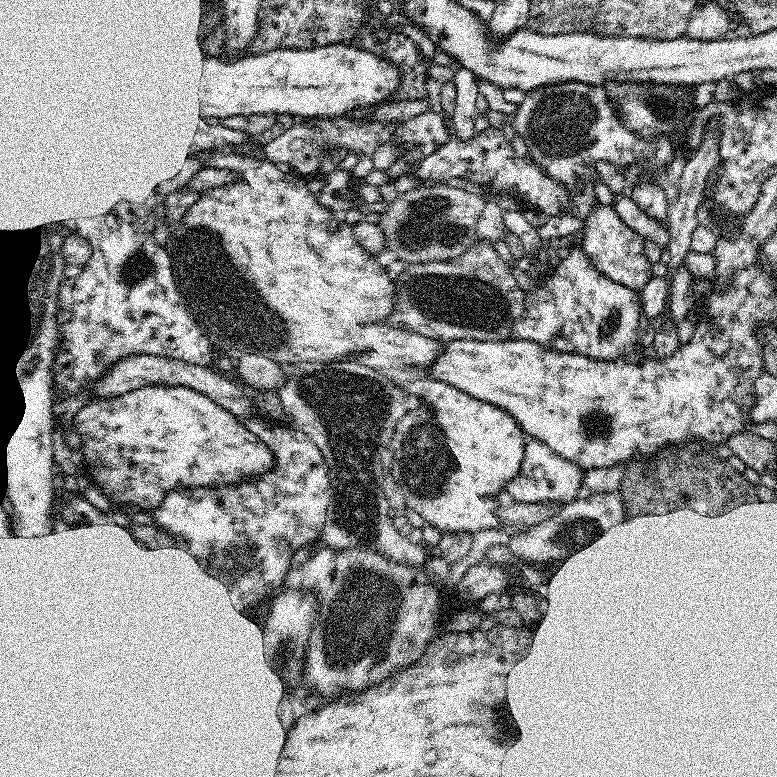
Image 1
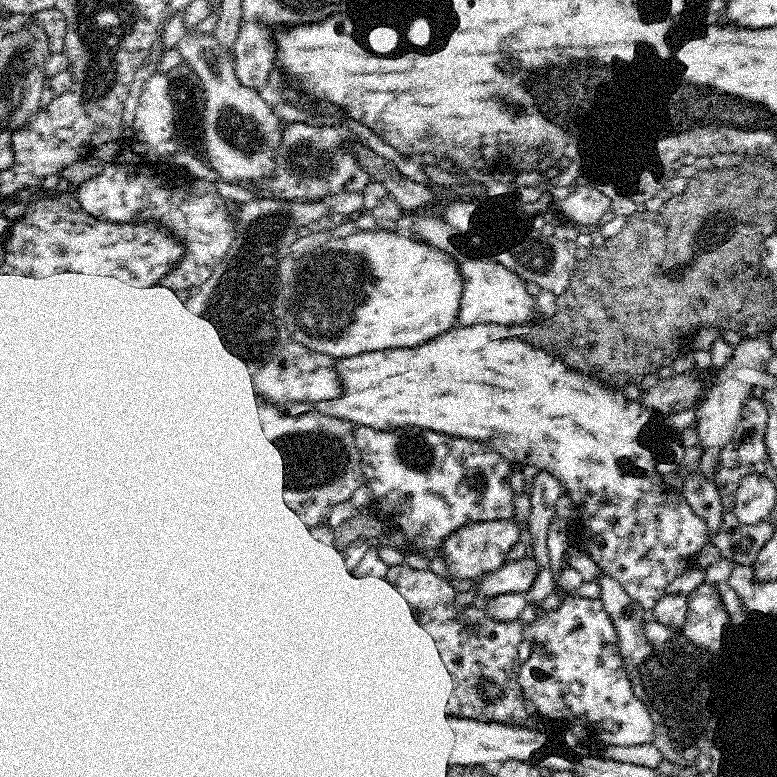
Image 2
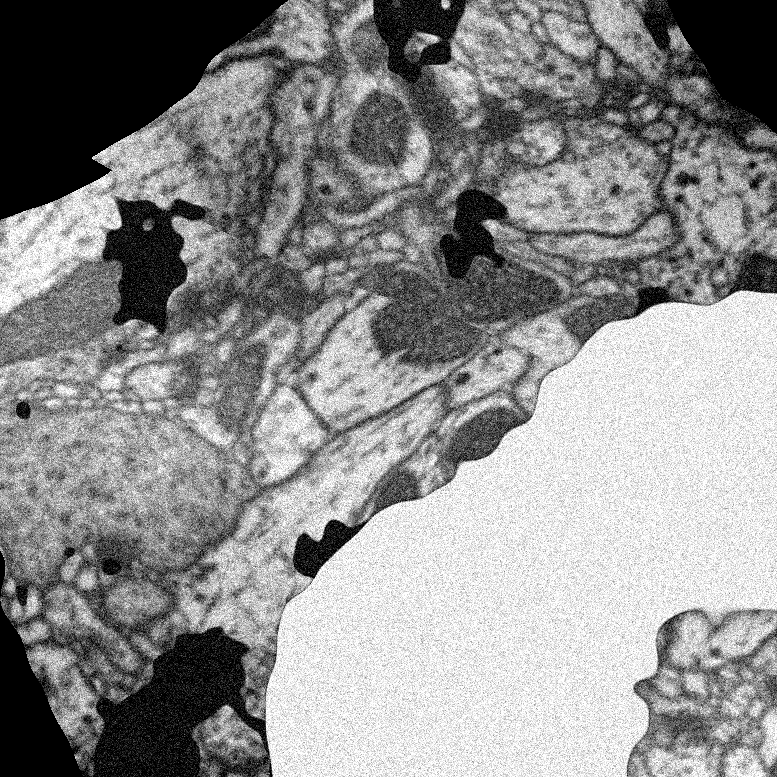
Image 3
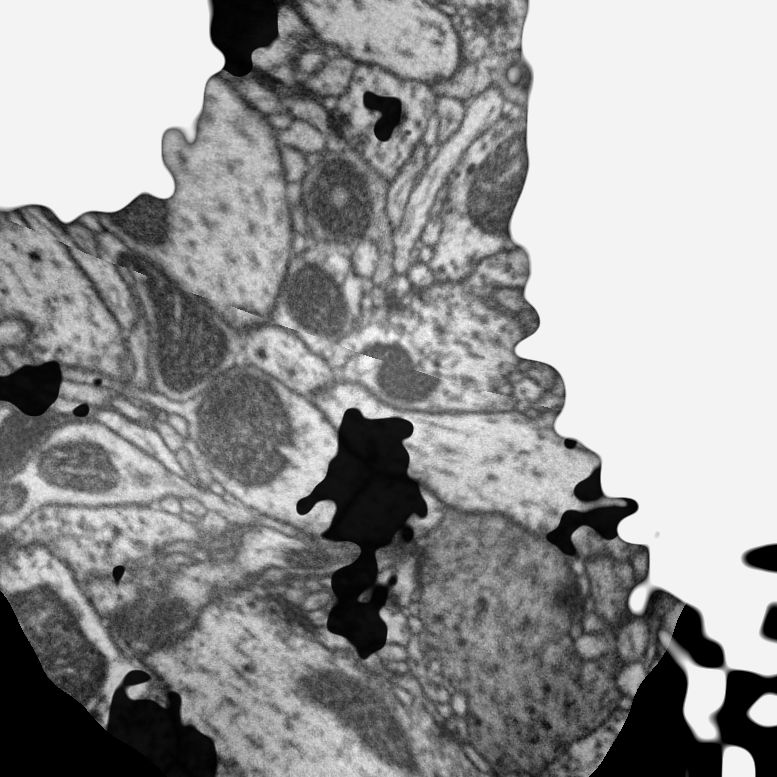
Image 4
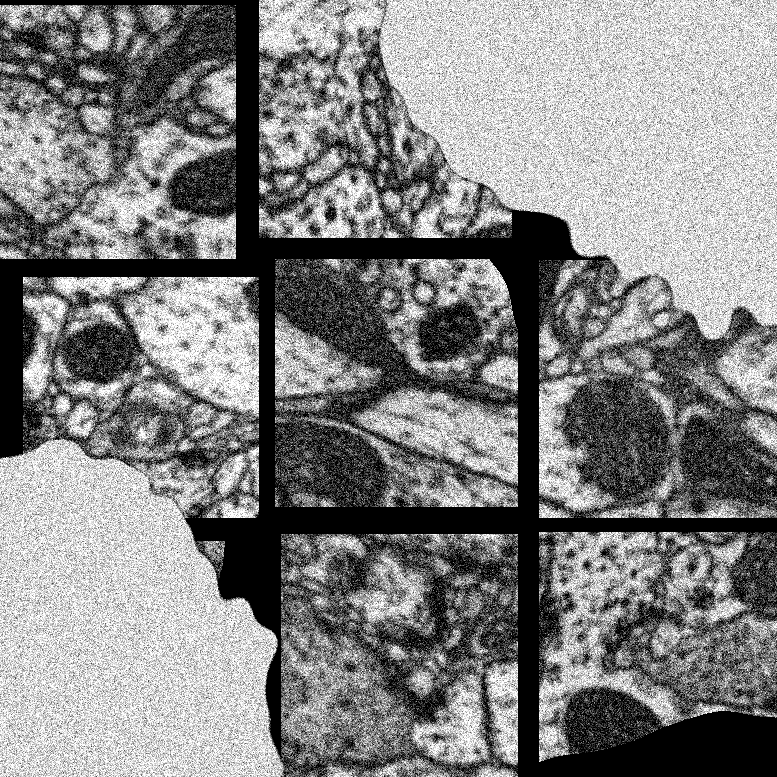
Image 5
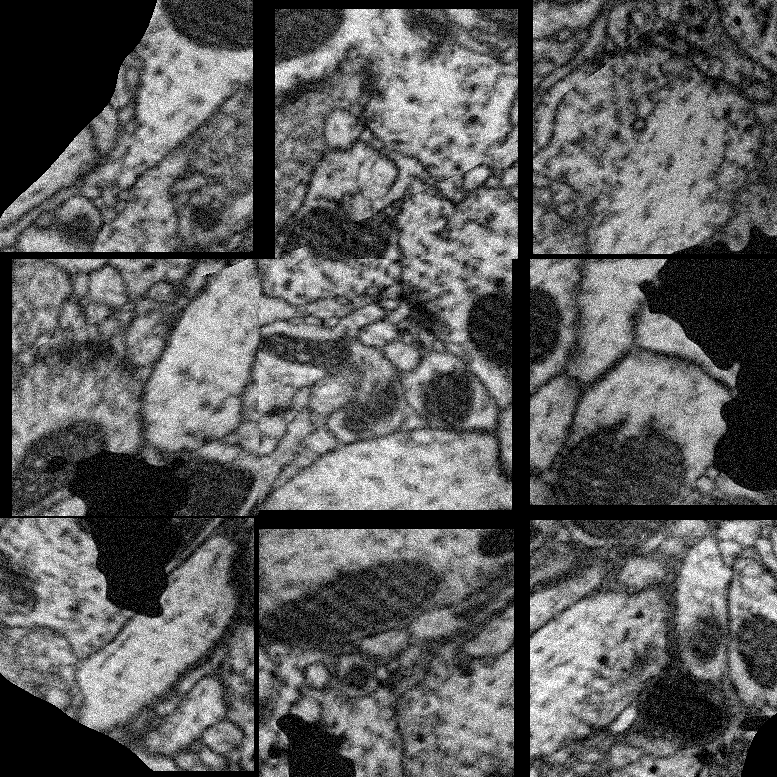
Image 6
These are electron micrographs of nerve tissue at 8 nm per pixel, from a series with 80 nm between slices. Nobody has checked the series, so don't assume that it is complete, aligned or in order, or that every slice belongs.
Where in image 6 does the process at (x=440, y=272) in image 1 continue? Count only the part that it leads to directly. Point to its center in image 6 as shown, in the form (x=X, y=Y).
(x=445, y=392)

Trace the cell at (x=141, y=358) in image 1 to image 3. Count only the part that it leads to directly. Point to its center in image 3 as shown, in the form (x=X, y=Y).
(x=659, y=233)

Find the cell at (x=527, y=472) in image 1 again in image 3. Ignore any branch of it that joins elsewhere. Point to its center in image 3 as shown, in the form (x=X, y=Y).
(x=289, y=435)

